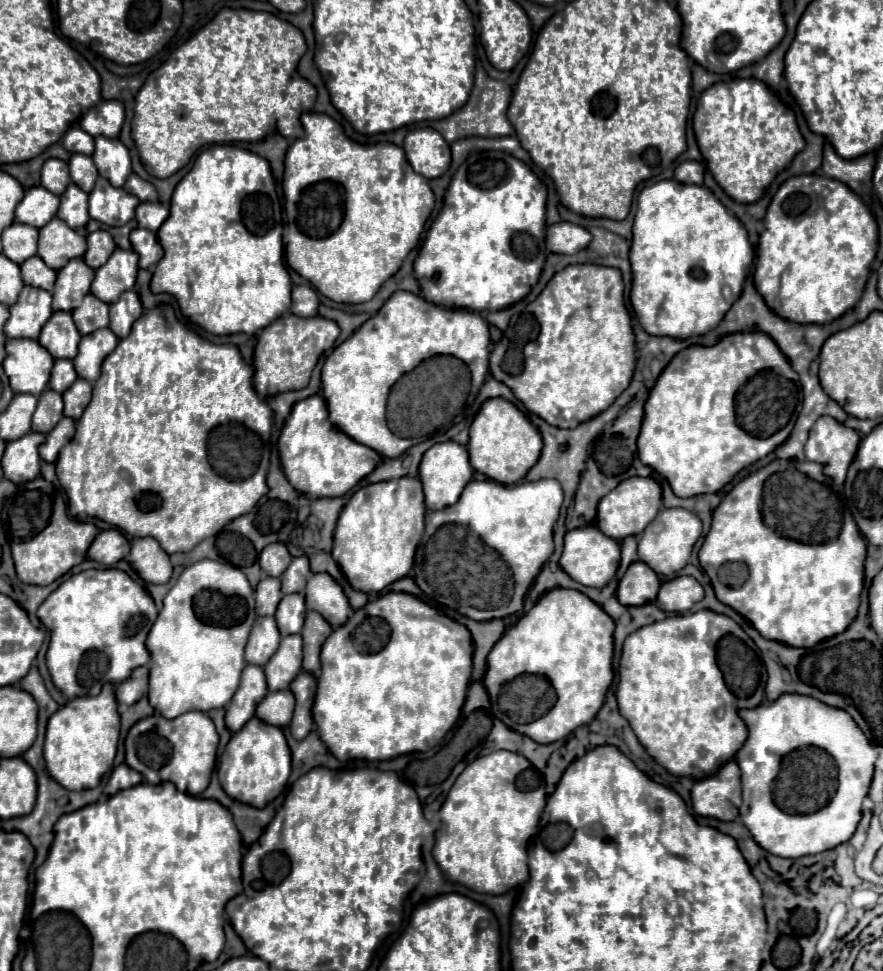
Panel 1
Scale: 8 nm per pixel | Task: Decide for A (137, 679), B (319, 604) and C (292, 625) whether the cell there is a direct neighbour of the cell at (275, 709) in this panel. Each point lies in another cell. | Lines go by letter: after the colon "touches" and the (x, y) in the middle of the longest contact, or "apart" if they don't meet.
A: apart
B: apart
C: apart

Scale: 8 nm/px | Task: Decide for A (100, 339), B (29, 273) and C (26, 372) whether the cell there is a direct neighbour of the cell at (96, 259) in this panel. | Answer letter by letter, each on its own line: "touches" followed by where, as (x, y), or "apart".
A: apart
B: apart
C: apart

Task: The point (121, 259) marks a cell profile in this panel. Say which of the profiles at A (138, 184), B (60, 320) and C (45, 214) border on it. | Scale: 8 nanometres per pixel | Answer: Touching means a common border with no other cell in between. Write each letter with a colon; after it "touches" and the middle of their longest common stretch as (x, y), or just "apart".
A: apart
B: apart
C: apart

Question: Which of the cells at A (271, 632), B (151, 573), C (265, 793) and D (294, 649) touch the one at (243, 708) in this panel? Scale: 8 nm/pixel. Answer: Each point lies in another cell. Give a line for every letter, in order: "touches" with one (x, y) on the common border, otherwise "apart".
A: touches (255, 664)
B: apart
C: touches (243, 725)
D: touches (266, 678)

